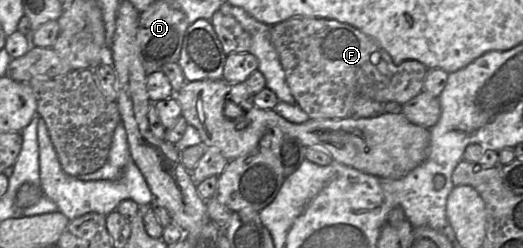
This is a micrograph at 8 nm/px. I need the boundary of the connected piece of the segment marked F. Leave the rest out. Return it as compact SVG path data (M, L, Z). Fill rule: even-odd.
M293 17L270 29L286 82L298 105L310 119L343 119L351 117L352 105L358 97L377 102L405 104L423 90L427 67L417 60L396 63L374 39L350 24L326 18Z

